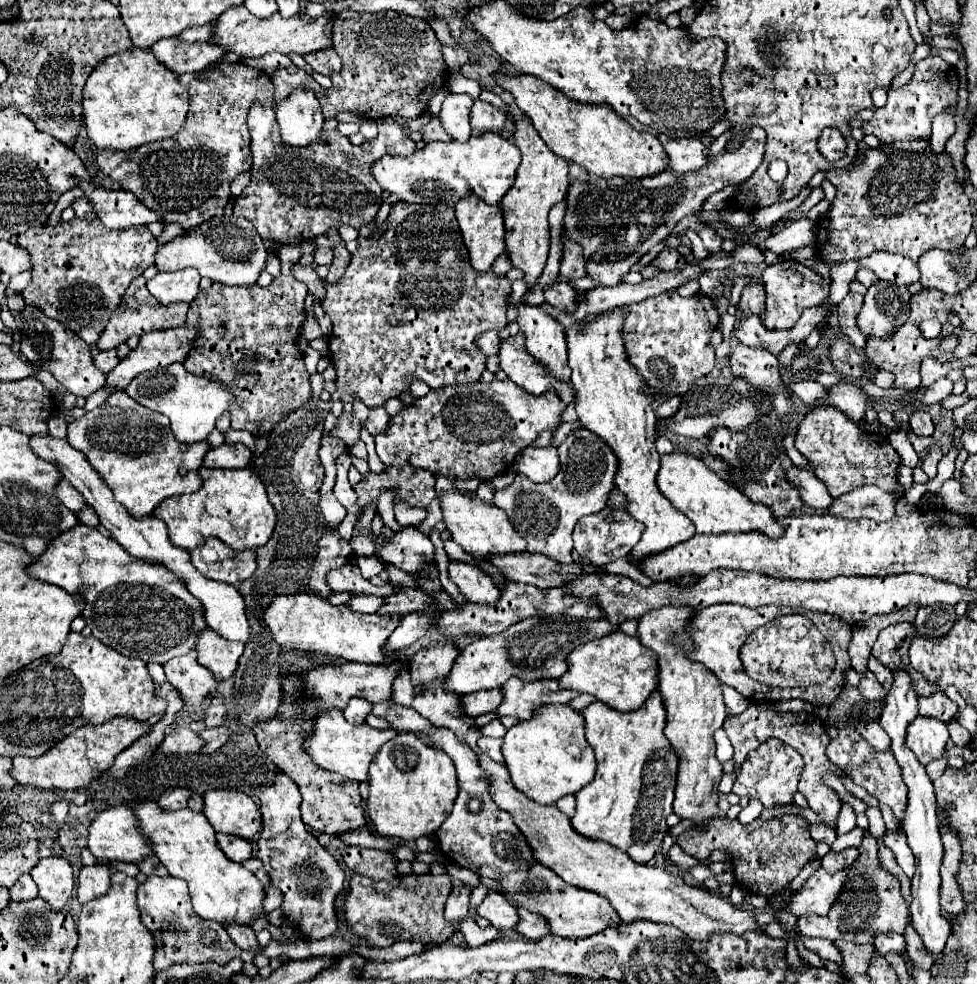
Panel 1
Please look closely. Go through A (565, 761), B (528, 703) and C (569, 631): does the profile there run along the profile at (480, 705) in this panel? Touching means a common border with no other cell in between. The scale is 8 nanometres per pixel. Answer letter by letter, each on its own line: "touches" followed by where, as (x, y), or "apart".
A: apart
B: touches (502, 699)
C: touches (481, 689)

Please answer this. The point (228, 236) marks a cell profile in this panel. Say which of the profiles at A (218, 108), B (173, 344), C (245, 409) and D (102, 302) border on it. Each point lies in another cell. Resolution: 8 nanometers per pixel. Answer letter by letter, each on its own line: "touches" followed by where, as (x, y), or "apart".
A: touches (206, 221)
B: apart
C: touches (234, 285)
D: touches (156, 254)

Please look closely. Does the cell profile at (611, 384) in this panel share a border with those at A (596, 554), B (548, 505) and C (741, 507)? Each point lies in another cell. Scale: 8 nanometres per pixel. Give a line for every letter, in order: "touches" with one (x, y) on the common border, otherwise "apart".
A: touches (642, 532)
B: touches (609, 448)
C: touches (668, 498)

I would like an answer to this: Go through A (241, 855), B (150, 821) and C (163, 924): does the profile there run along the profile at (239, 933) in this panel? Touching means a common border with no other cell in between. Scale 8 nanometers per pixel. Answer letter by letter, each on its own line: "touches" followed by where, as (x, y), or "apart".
A: apart
B: touches (238, 924)
C: touches (232, 940)

